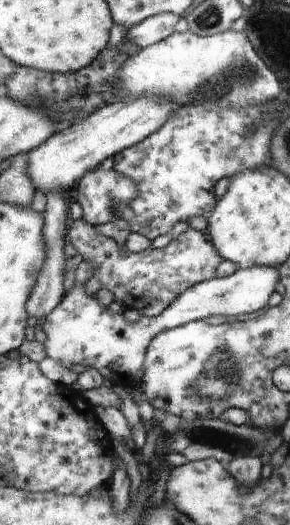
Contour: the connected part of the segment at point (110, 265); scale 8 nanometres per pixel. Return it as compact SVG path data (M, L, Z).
M81 218L75 221L70 220L69 229L67 230L67 243L69 242L73 244L78 255L98 266L98 273L94 276L100 278L102 282L101 288L107 288L114 294L113 306L121 310L127 308L137 310L140 316L147 317L155 317L160 314L190 287L214 278L223 260L212 241L206 240L202 232L192 229L192 227L179 236L177 240L171 240L164 248L149 249L136 254L128 252L126 256L120 256L121 246L114 239L96 234L96 227Z

